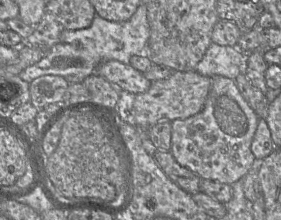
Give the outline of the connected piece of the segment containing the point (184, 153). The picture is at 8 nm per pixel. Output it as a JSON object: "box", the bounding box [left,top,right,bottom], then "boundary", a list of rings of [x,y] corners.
{"box":[170,76,259,185],"boundary":[[[213,76],[211,79],[212,86],[203,109],[193,116],[171,122],[170,152],[178,163],[189,168],[201,178],[232,185],[249,172],[255,161],[251,143],[259,118],[241,95],[234,80],[224,76]]]}

